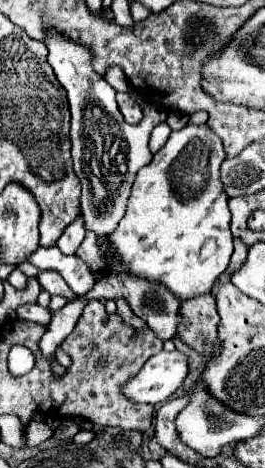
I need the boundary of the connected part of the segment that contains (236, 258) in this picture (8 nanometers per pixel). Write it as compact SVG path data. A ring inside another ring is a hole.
M235 239L235 251L231 255L231 263L229 263L229 273L233 273L237 269L237 265L241 265L247 257L247 245L241 243L239 239Z

